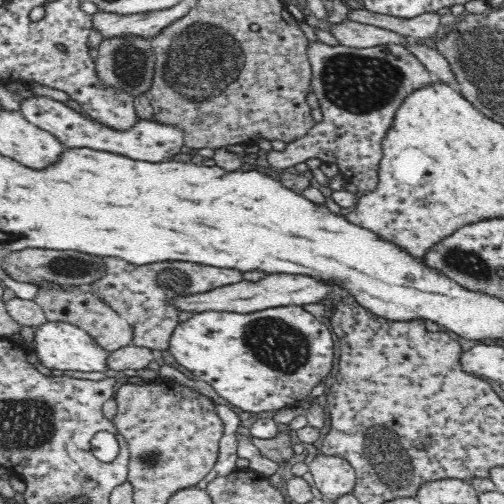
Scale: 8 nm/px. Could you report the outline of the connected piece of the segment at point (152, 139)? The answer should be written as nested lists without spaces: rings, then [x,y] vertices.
[[[40,95],[24,99],[20,111],[28,122],[52,134],[66,149],[88,147],[130,159],[159,163],[170,161],[180,155],[182,147],[186,146],[184,130],[175,124],[162,124],[154,118],[139,118],[138,116],[134,126],[126,130],[116,130],[85,113],[72,109],[66,103]]]

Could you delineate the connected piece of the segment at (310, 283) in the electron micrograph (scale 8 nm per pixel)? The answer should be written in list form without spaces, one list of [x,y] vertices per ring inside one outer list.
[[[270,274],[258,282],[238,282],[230,286],[206,291],[202,294],[182,295],[175,300],[175,306],[180,310],[188,312],[206,312],[206,310],[221,310],[222,312],[240,312],[248,313],[256,310],[266,310],[276,308],[276,306],[286,305],[305,305],[322,302],[331,290],[334,290],[334,284],[318,282],[320,279],[302,276],[302,274]]]

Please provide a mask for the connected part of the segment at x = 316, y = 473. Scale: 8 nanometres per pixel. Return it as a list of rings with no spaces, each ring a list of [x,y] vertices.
[[[317,454],[309,463],[309,471],[323,499],[328,501],[352,493],[356,484],[354,467],[341,456]]]

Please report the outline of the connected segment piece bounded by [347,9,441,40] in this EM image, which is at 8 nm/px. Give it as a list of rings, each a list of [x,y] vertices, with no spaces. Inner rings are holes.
[[[365,9],[349,10],[347,13],[348,21],[384,28],[412,40],[432,38],[440,28],[440,17],[437,13],[426,12],[415,18],[396,18]]]

